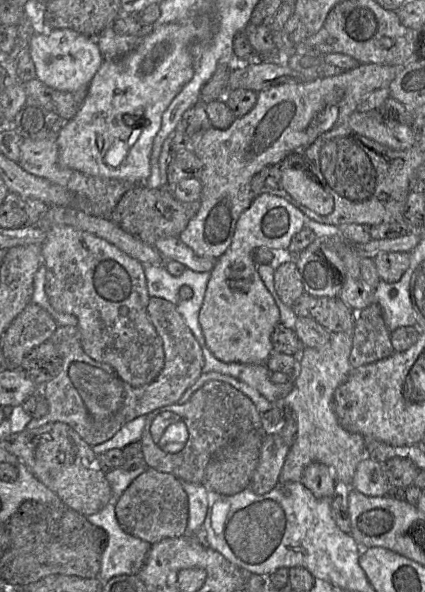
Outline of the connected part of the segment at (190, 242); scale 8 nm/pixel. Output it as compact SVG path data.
M361 64L340 74L297 84L280 84L257 93L255 106L244 116L236 118L225 130L211 127L192 144L191 149L202 161L200 176L202 191L200 208L178 236L180 240L200 257L217 260L231 245L235 227L240 215L249 208L256 196L251 191L251 181L264 167L274 164L287 155L304 151L323 133L340 125L346 125L348 118L358 105L374 90L389 87L398 69L391 65Z

